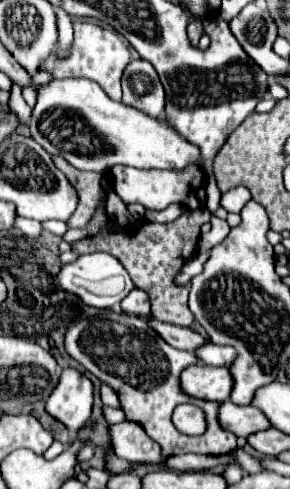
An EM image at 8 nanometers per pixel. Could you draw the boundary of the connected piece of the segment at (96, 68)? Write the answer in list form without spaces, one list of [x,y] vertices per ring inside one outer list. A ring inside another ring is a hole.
[[[73,21],[73,29],[75,29],[75,39],[73,45],[69,49],[67,57],[59,57],[57,49],[51,51],[51,55],[41,63],[39,71],[47,71],[53,77],[85,77],[91,79],[95,83],[101,85],[101,89],[113,99],[113,101],[121,101],[121,75],[123,69],[127,67],[127,63],[131,61],[131,53],[127,49],[127,45],[117,37],[117,33],[103,29],[95,23],[87,23],[87,21]]]

